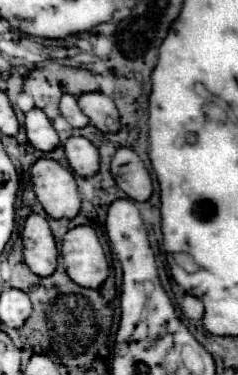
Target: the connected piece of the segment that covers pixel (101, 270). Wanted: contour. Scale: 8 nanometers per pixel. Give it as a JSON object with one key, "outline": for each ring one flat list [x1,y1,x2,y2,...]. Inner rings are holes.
{"outline":[[89,225,73,227,65,233,61,245,61,257,67,275,83,287,99,287,107,275,107,259,101,243]]}

